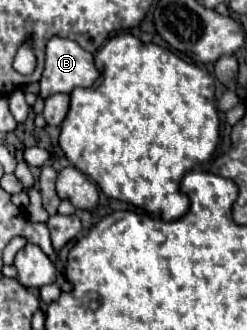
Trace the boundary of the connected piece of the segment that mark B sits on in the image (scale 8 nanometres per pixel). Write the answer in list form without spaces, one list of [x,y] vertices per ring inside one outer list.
[[[52,37],[46,45],[46,67],[40,79],[40,95],[46,99],[56,93],[70,93],[74,87],[92,87],[98,79],[98,69],[94,65],[94,55],[84,51],[76,41]]]

